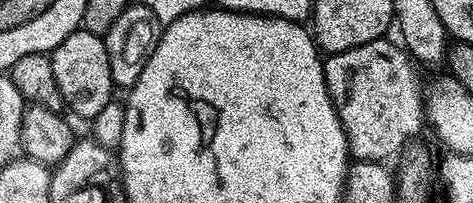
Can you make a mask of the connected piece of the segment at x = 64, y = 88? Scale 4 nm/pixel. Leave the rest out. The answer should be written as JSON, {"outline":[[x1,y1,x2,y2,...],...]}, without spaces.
{"outline":[[77,30,55,50,50,52,53,65,53,77,57,77,57,89,61,89,61,97,66,110,72,116,80,115,84,121,94,119,105,105,113,102,113,84,109,73,109,53,105,49,102,38,85,30]]}

